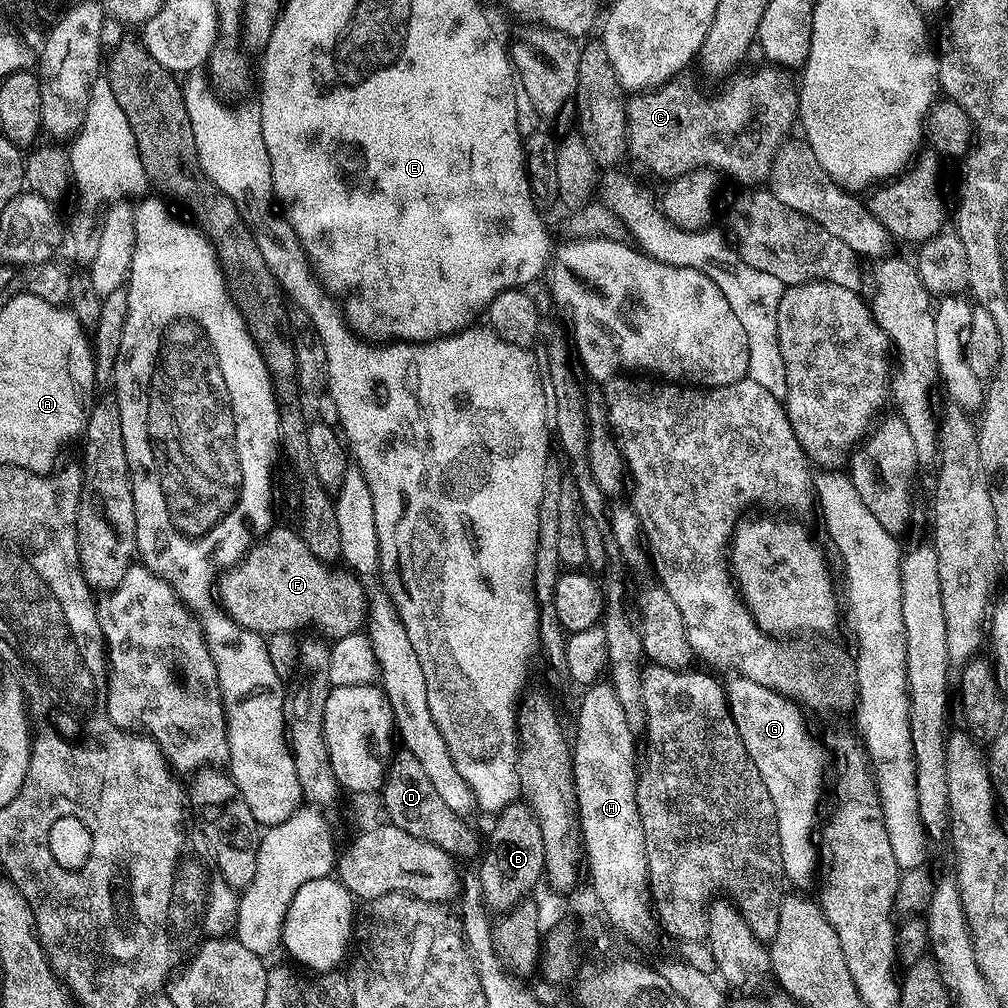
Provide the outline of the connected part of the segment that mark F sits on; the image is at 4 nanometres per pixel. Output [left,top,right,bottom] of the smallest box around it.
[218,526,369,641]

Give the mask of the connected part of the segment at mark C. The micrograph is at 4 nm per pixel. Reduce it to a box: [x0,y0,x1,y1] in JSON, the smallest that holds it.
[627,66,794,186]

